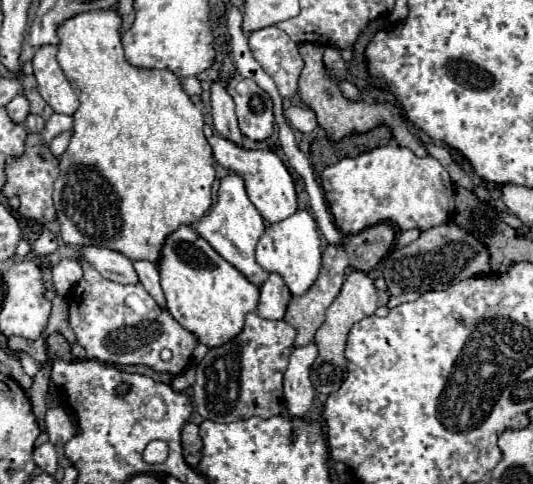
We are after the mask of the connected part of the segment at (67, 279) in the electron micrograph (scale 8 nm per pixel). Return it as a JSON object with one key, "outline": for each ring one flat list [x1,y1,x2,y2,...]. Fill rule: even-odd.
{"outline":[[61,260,59,264,55,264,51,268,53,272,53,284,55,284,55,290,59,296,65,296,69,294,69,290,81,280,83,276,83,270,81,266,75,262,75,260]]}

